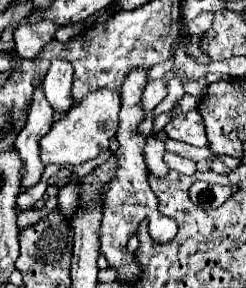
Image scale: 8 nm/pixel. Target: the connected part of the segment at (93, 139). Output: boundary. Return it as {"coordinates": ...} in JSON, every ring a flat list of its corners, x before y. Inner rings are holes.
{"coordinates":[[97,90,85,96,81,104,75,104,65,118,53,124,53,128,39,140,41,146,41,162,45,166,59,164,59,166,79,166,93,158,97,158,101,152,109,150,109,140,117,132,117,114,121,108,121,98,115,92,109,90]]}

